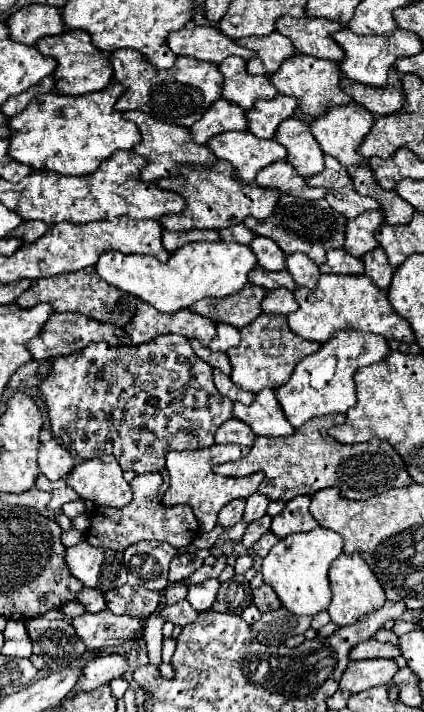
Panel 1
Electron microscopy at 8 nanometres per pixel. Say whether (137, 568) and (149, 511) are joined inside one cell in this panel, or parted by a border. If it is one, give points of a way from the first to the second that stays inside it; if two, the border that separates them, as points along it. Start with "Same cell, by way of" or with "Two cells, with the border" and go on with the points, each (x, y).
Two cells, with the border (123, 551), (126, 551), (126, 548), (132, 544), (146, 540), (167, 542), (178, 549)

